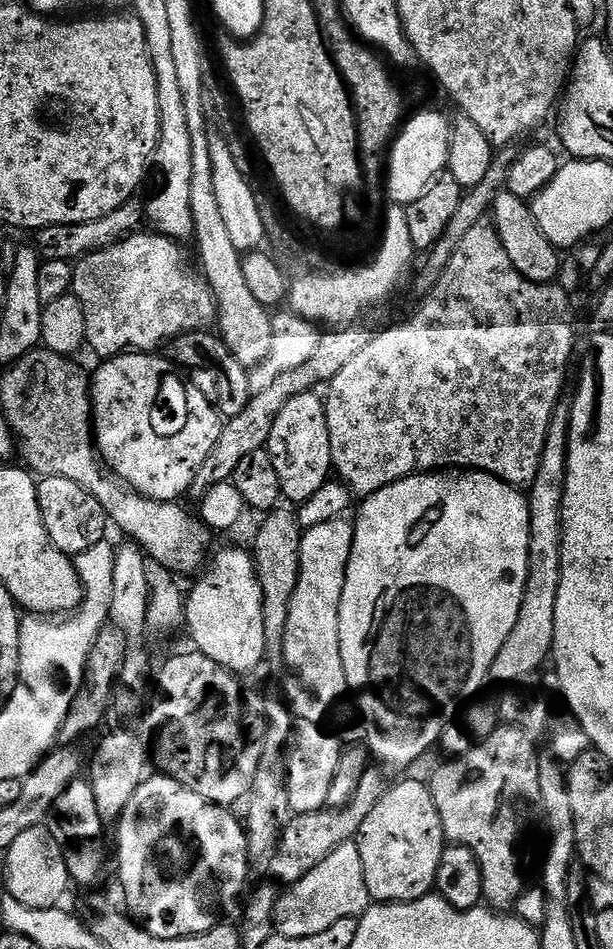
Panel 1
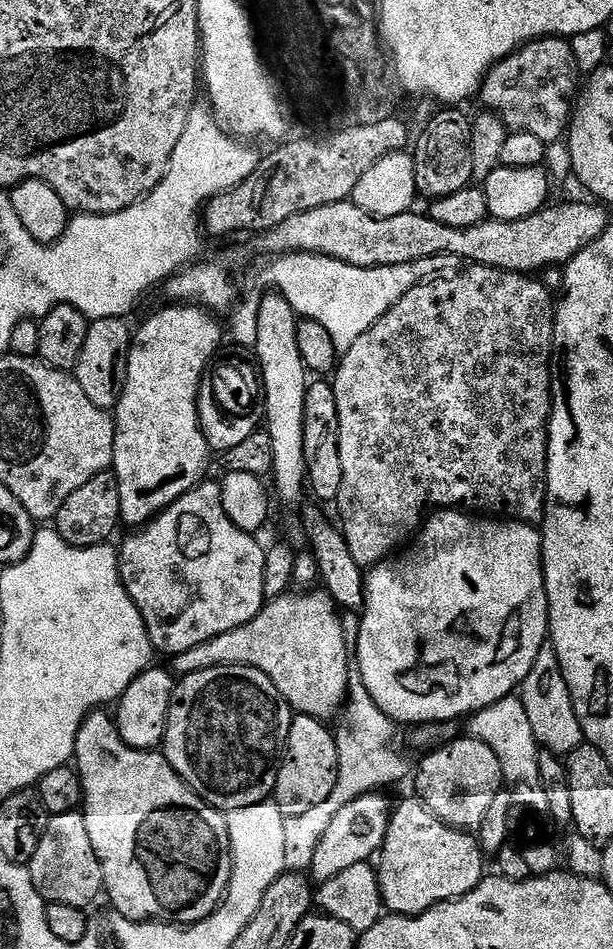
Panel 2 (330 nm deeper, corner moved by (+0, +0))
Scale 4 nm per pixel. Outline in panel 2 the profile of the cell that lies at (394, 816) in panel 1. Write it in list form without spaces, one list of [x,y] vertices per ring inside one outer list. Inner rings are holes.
[[[411,798],[412,800],[404,800],[400,805],[395,805],[395,808],[391,811],[388,817],[388,829],[386,830],[386,838],[384,839],[384,844],[380,848],[378,853],[378,875],[380,877],[380,897],[384,899],[385,909],[389,913],[395,914],[397,916],[417,916],[422,914],[426,910],[430,910],[434,906],[438,906],[442,902],[447,900],[457,900],[462,898],[466,894],[470,894],[470,890],[474,890],[480,885],[481,880],[484,879],[486,875],[486,869],[484,869],[484,860],[486,860],[486,854],[480,848],[479,839],[475,835],[469,834],[467,832],[460,832],[456,828],[451,828],[446,822],[442,822],[440,819],[432,813],[428,807],[425,806],[423,800],[419,798]]]

